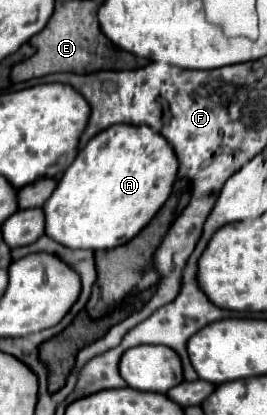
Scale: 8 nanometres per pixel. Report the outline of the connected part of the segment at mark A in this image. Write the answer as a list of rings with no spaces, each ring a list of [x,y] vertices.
[[[113,125],[95,135],[75,157],[69,169],[63,173],[53,195],[43,203],[45,235],[69,249],[113,249],[133,239],[159,211],[171,193],[177,175],[177,159],[163,135],[157,135],[151,127]]]

